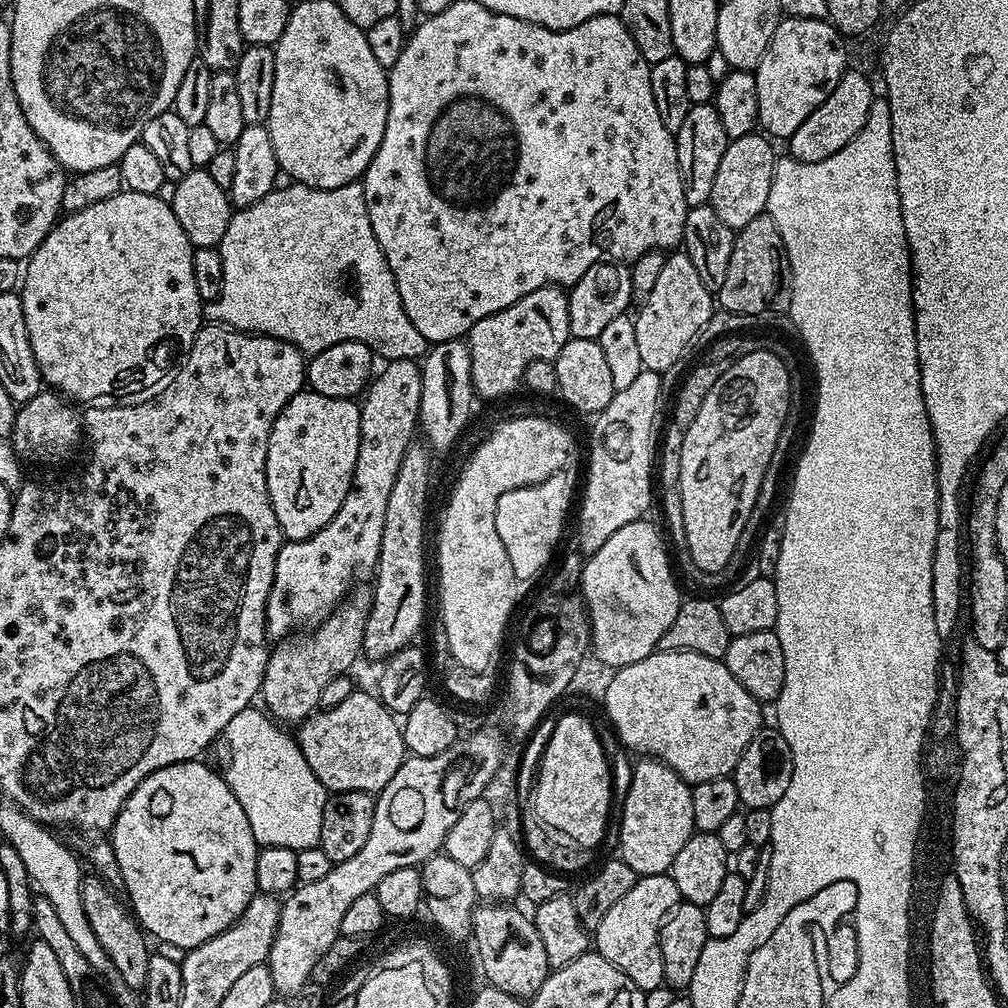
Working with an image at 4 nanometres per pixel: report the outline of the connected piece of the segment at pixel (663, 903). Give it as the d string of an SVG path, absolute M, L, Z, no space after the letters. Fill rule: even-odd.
M671 875L642 876L634 886L606 910L606 918L594 929L594 948L634 982L643 993L664 984L662 950L660 949L660 925L682 897Z

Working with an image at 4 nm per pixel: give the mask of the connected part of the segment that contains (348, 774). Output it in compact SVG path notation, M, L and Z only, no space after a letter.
M353 690L340 704L309 716L296 732L296 741L307 765L332 794L378 794L393 780L406 759L403 729L395 715L373 693Z

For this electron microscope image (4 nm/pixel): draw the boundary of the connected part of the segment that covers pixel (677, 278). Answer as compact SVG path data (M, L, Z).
M676 250L665 259L662 271L654 281L654 290L639 305L640 313L635 313L636 333L638 334L638 351L645 369L667 374L684 356L688 343L712 320L712 304L714 308L714 293L698 278L698 270L694 270L694 262L690 262L687 252Z

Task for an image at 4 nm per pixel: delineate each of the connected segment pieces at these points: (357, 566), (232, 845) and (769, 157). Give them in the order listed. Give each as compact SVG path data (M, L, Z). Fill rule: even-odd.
M390 360L383 365L385 368L375 373L374 379L369 383L366 391L362 396L360 404L360 445L358 446L358 462L354 466L354 478L350 490L346 494L346 498L342 502L342 506L338 510L338 514L334 514L334 518L322 530L318 530L310 538L305 540L288 540L281 543L274 566L274 580L270 586L270 594L266 602L266 610L264 611L264 631L273 641L279 642L293 634L299 633L301 630L311 630L316 625L328 617L332 609L337 607L348 595L353 587L355 578L359 572L375 569L376 561L380 559L380 543L382 542L382 526L386 518L386 502L390 502L390 490L394 490L394 478L398 476L398 466L402 466L402 458L406 450L413 443L412 431L415 433L418 428L420 418L420 399L422 398L422 378L420 377L421 365L416 360Z
M196 758L163 766L157 767L128 795L110 829L110 841L121 868L123 891L128 891L127 903L141 929L149 937L156 936L159 942L172 942L189 950L231 927L257 895L258 836L246 818L246 810L242 810L219 771L211 772Z
M764 134L729 140L722 154L722 162L718 162L718 174L714 174L714 186L710 190L708 203L714 214L718 214L718 218L734 230L742 229L746 222L754 222L754 218L765 215L778 159L777 153L772 153L771 143L773 141Z

